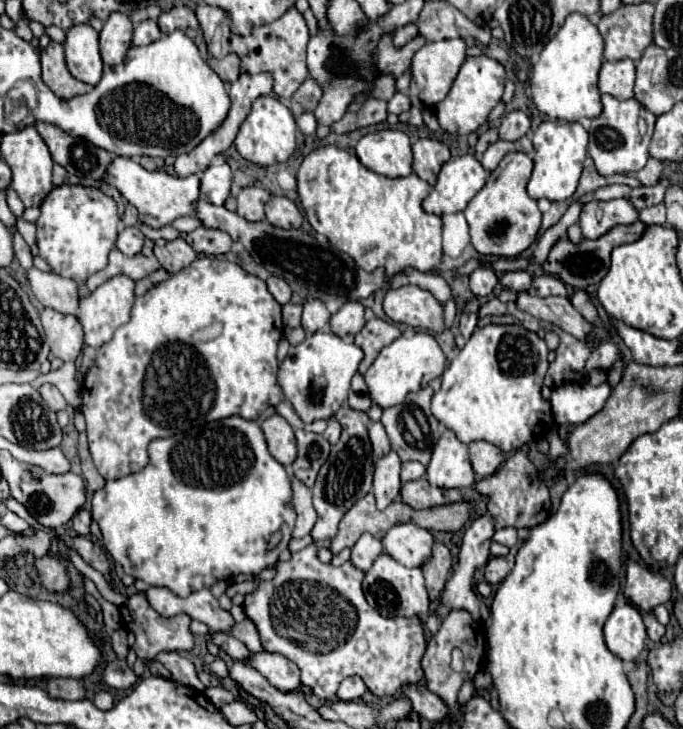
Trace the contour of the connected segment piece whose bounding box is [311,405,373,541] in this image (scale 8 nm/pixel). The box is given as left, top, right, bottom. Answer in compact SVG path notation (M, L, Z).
M343 405L335 413L337 421L343 427L343 433L339 441L331 447L331 455L325 461L325 465L319 469L319 475L313 485L313 507L319 515L311 537L313 541L333 539L337 533L337 525L341 517L357 503L357 499L365 497L371 491L371 479L373 479L373 451L367 435L369 417L363 411L355 411L349 405Z

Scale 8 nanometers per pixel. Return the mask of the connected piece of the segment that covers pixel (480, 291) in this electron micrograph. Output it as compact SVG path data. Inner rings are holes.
M475 269L469 275L469 287L471 287L473 295L477 295L477 297L493 295L495 285L497 285L497 277L491 269Z

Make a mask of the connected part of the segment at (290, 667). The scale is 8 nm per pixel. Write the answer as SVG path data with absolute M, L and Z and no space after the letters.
M255 653L251 655L253 661L251 665L273 685L277 687L279 691L283 693L297 693L299 687L301 687L301 679L299 679L299 667L285 659L283 655L277 655L277 653Z

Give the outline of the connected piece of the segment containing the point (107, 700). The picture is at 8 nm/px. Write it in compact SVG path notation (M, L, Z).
M101 691L101 693L95 695L93 703L95 703L97 709L101 709L101 711L109 711L109 709L113 707L113 697L111 697L107 691Z

